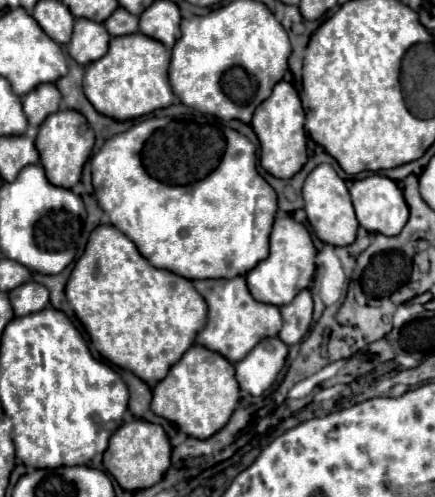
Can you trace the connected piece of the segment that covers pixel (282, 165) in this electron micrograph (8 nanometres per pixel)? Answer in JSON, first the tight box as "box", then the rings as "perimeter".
{"box":[252,81,308,179],"perimeter":[[[280,81],[272,89],[272,95],[254,111],[252,129],[260,141],[260,165],[264,171],[268,171],[270,175],[278,179],[290,179],[304,167],[308,159],[306,131],[304,131],[304,107],[300,103],[296,89],[290,83]]]}

